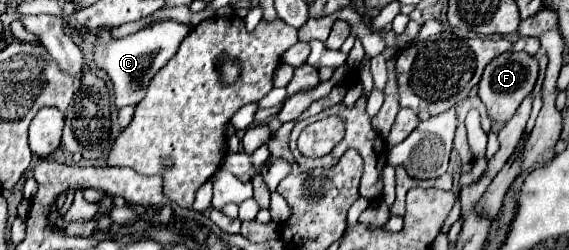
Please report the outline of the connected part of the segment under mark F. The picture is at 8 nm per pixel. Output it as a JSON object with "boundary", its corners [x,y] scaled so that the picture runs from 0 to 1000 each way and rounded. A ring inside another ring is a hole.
{"boundary":[[[893,204],[893,212],[882,212],[879,228],[865,236],[854,260],[847,316],[840,332],[840,388],[854,420],[861,476],[875,484],[875,492],[896,484],[900,460],[907,452],[907,436],[914,428],[914,412],[921,404],[921,388],[931,380],[931,364],[938,356],[942,316],[946,316],[946,244],[921,204],[914,204],[914,212]]]}

